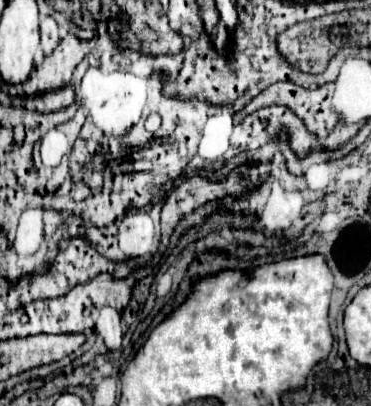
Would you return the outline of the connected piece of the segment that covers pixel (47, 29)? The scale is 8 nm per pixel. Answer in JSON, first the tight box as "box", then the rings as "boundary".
{"box":[41,16,61,54],"boundary":[[[47,16],[45,20],[41,20],[41,46],[43,46],[43,52],[49,54],[61,40],[61,32],[59,32],[59,26],[55,22],[53,16]]]}

